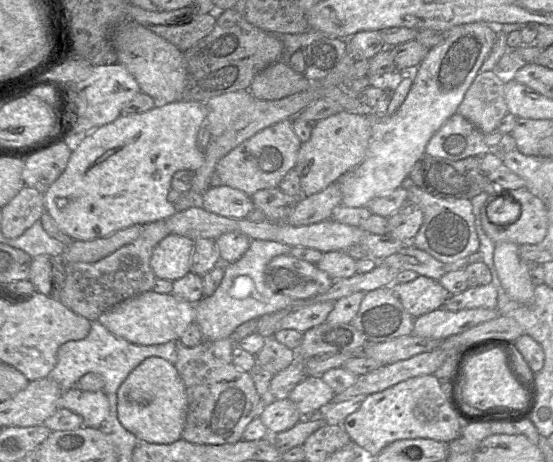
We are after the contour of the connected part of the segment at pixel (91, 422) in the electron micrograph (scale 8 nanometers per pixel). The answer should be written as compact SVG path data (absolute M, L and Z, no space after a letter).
M76 386L62 392L58 405L81 416L84 426L90 428L100 428L110 411L108 398L103 391L82 391Z

